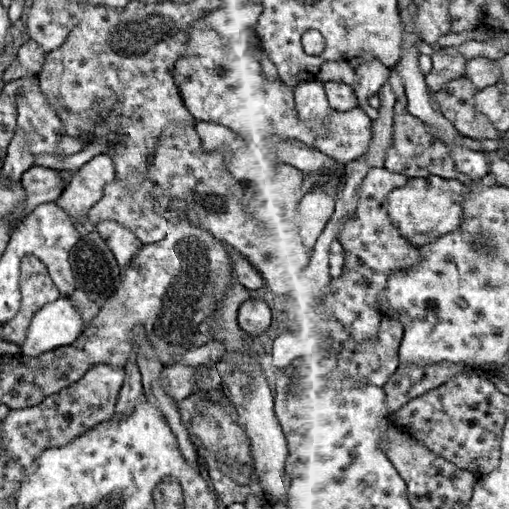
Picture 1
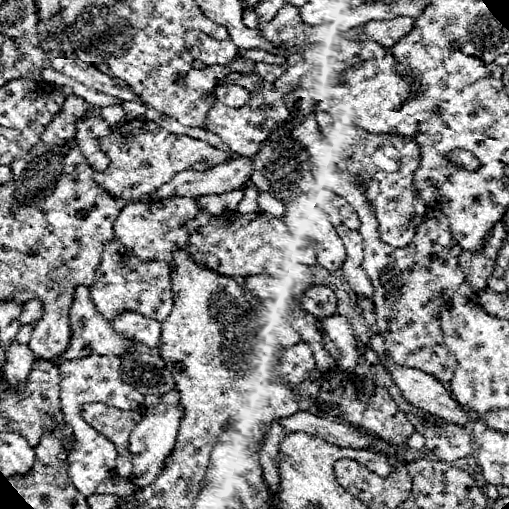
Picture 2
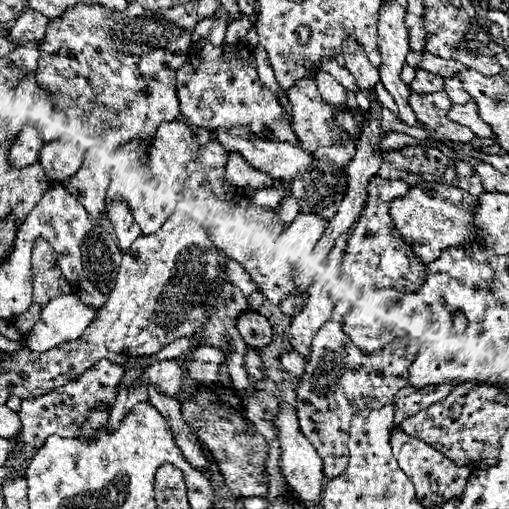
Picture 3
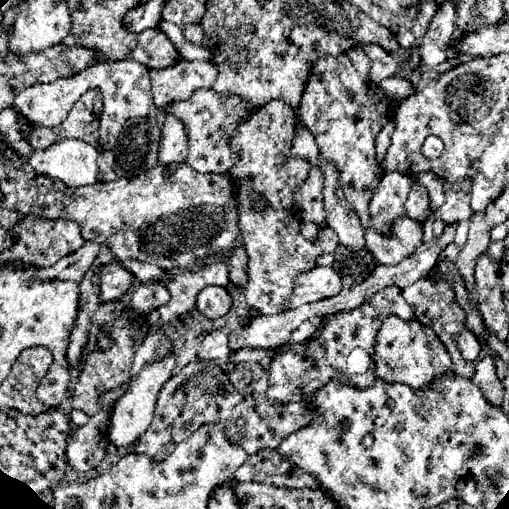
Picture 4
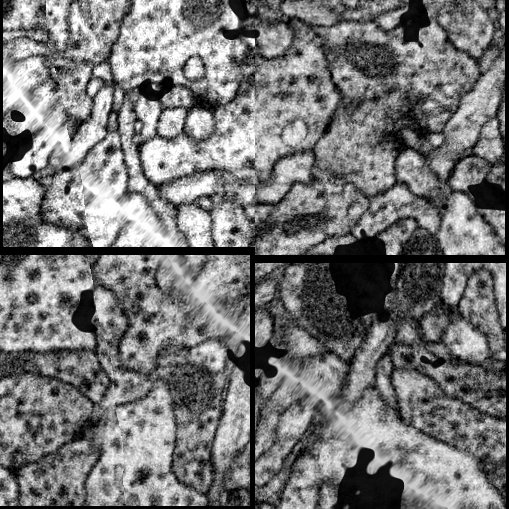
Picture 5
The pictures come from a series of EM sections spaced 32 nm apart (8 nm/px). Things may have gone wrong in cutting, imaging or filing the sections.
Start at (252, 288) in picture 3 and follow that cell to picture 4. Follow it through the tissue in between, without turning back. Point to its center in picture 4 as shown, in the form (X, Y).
(237, 263)

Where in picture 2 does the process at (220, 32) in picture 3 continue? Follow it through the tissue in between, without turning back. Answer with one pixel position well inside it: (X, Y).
(90, 129)

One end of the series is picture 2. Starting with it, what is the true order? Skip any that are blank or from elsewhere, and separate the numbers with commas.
2, 3, 4, 1, 5

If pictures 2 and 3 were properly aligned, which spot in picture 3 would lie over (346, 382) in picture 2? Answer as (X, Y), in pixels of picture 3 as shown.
(231, 411)

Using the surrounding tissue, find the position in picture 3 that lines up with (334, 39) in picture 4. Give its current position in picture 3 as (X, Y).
(175, 47)

